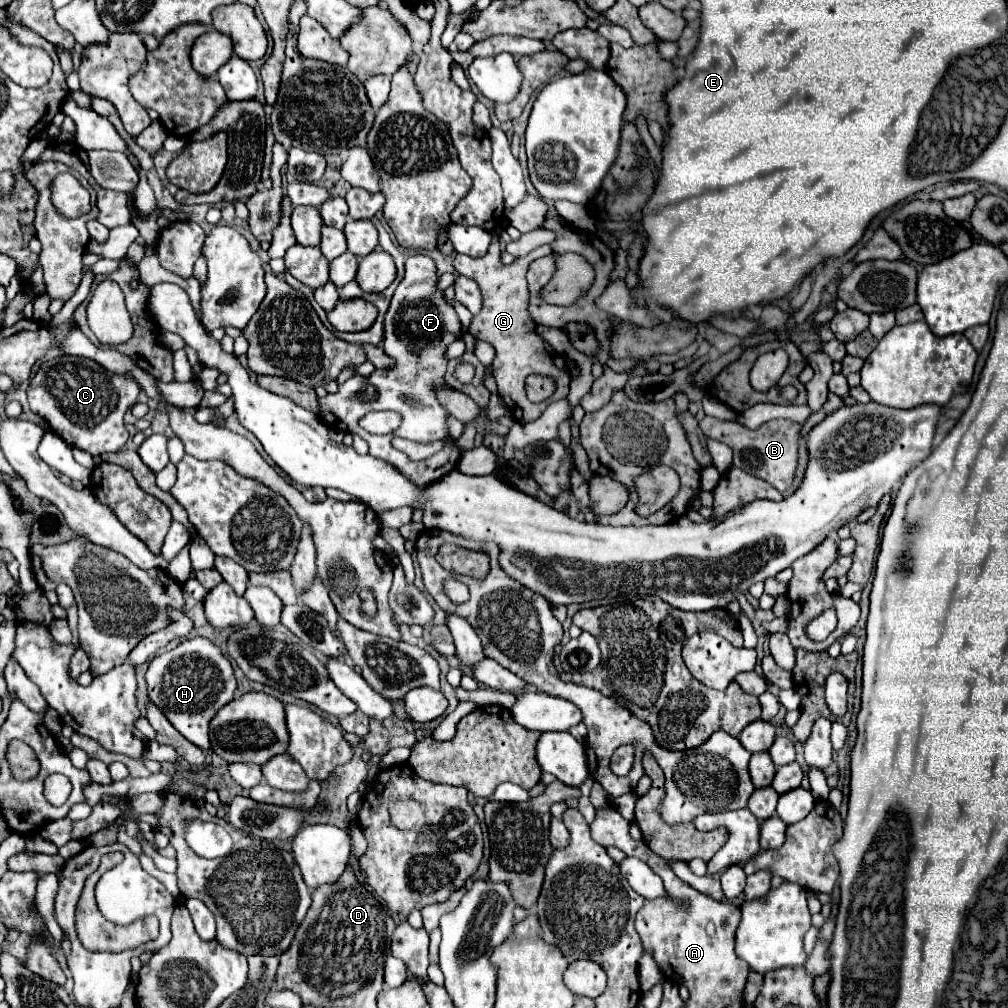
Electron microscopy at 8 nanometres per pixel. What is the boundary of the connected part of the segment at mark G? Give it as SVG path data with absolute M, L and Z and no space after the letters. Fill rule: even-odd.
M502 229L495 231L486 256L470 258L470 256L464 256L464 254L456 254L454 268L456 268L458 274L472 278L480 286L482 310L476 316L472 316L468 332L476 338L482 338L482 340L490 342L496 348L496 358L492 360L490 368L492 368L492 374L494 374L496 384L498 384L498 396L510 408L514 420L520 422L520 424L526 424L526 422L536 420L548 404L568 396L568 384L570 384L572 376L568 374L568 370L566 370L568 366L562 364L560 356L558 356L558 364L554 364L556 354L550 354L544 346L540 348L536 344L536 340L532 340L532 330L534 330L536 324L528 318L528 310L526 310L528 298L530 298L528 284L526 284L526 268L532 260L552 254L552 248L550 246L540 246L540 248L532 250L528 256L518 258L512 264L504 266L501 262L499 246L502 231ZM528 374L540 374L540 376L552 378L556 382L554 394L540 404L532 404L526 398L526 388L524 388L524 380L526 380Z

